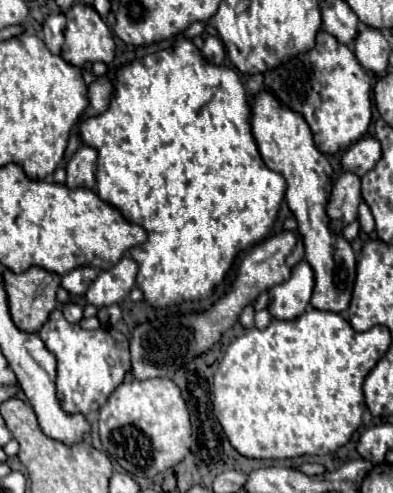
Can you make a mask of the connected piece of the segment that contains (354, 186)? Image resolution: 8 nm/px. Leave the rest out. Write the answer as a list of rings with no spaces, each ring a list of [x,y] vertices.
[[[343,173],[331,189],[327,203],[329,227],[333,233],[341,233],[345,225],[357,219],[357,207],[361,203],[361,183],[355,173]]]

